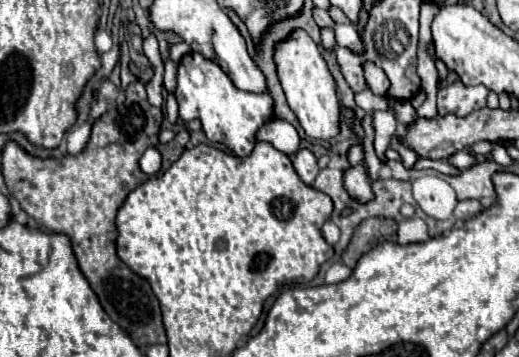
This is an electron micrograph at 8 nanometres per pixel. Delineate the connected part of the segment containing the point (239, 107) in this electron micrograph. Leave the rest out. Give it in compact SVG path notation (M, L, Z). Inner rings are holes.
M188 52L178 64L178 86L174 96L178 100L180 118L184 122L198 118L208 140L218 144L224 142L236 156L248 156L252 152L254 144L258 142L256 140L258 128L274 118L276 106L268 90L262 94L238 90L216 62L210 62L198 52Z

